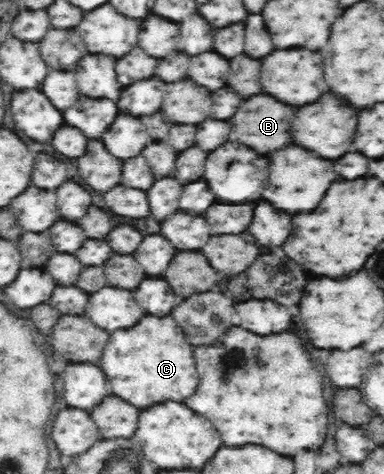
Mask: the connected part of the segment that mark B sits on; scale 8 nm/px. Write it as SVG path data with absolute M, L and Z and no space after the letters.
M251 96L239 106L239 112L229 120L231 122L231 132L233 140L251 146L257 152L269 152L277 150L281 146L291 144L291 134L289 134L289 120L295 116L297 108L291 108L271 96Z

